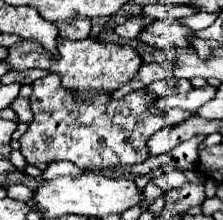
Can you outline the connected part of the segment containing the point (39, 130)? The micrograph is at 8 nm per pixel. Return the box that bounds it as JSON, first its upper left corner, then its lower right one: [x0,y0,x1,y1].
[19,74,193,170]

